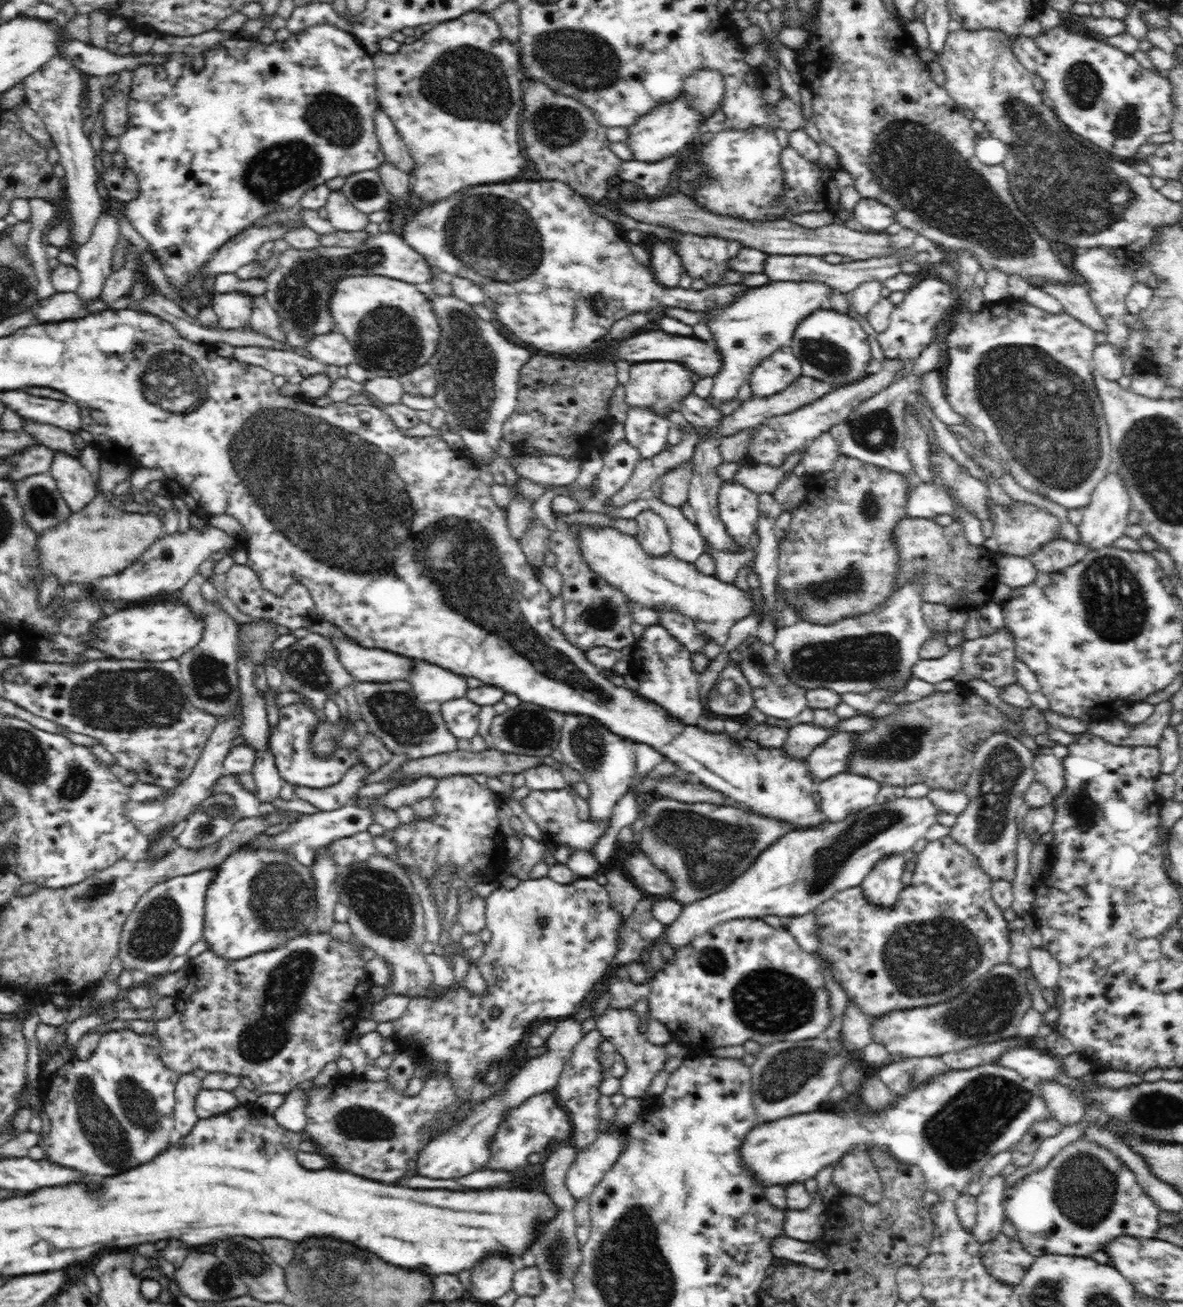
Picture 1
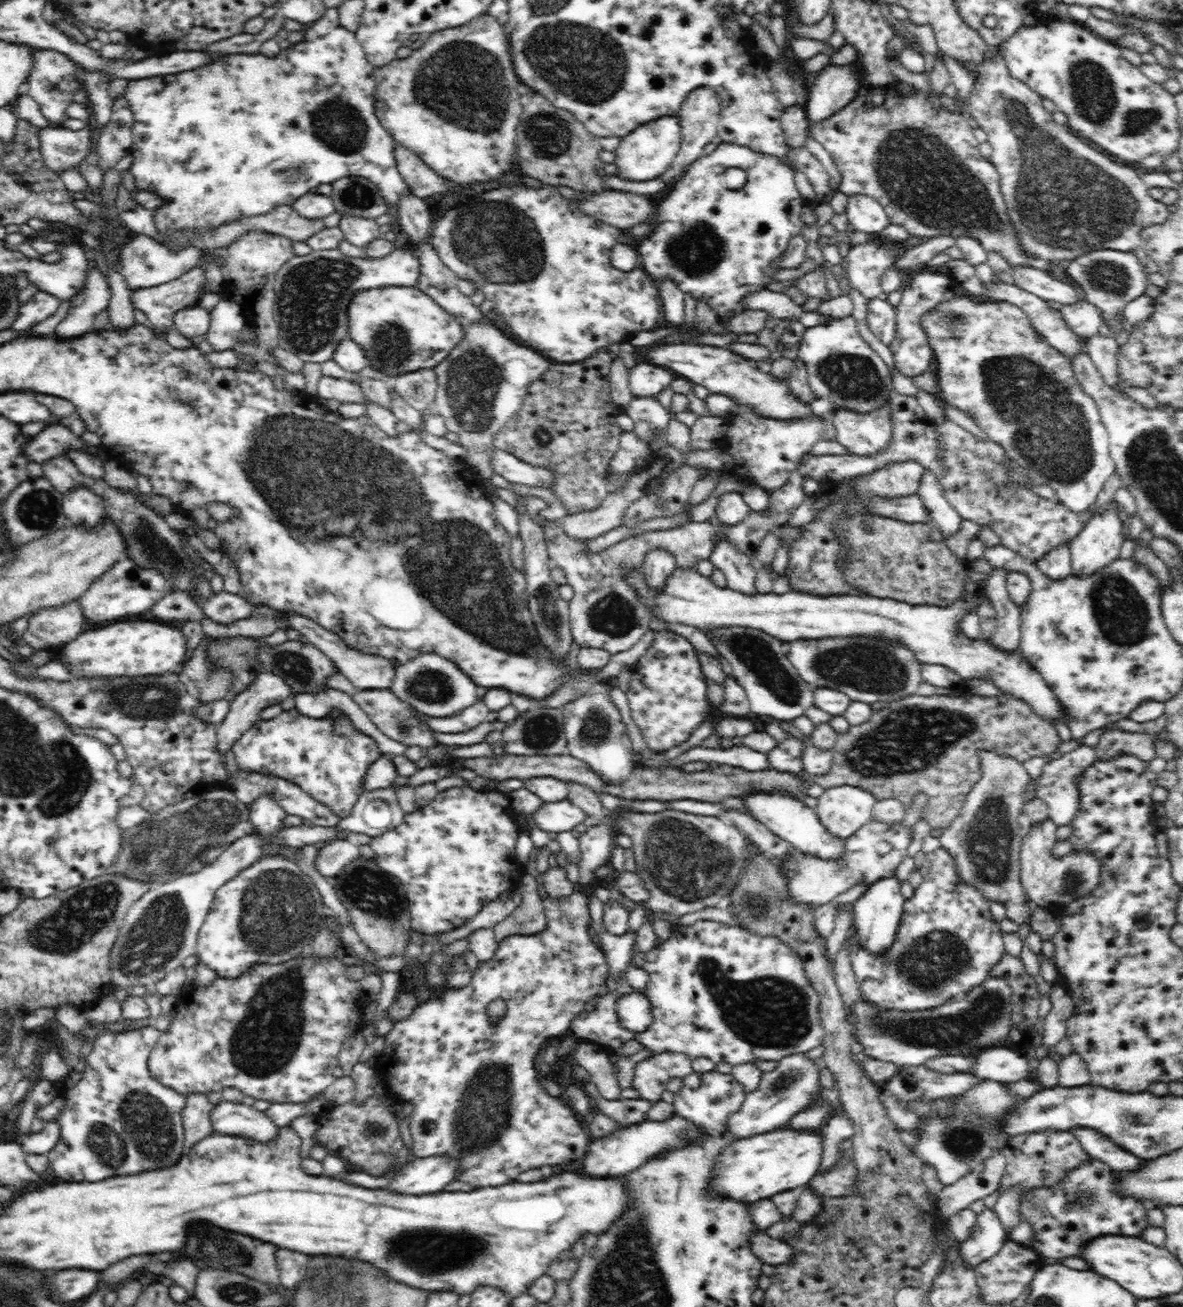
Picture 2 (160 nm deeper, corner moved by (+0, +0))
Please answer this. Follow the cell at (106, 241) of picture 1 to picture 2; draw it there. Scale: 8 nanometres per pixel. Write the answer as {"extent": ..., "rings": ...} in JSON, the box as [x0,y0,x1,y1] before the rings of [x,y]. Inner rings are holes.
{"extent":[55,267,111,338],"rings":[[[95,267],[86,270],[83,290],[71,299],[71,308],[66,318],[55,328],[57,338],[78,338],[93,331],[96,316],[109,306],[111,290],[106,277]]]}

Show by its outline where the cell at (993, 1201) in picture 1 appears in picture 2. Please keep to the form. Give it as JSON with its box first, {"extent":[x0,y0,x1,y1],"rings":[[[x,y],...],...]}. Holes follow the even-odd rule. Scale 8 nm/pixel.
{"extent":[959,1208,1008,1268],"rings":[[[985,1208],[976,1218],[976,1226],[964,1242],[959,1244],[959,1256],[966,1268],[978,1267],[982,1262],[1000,1252],[1004,1242],[1008,1240],[997,1214],[992,1209]]]}

